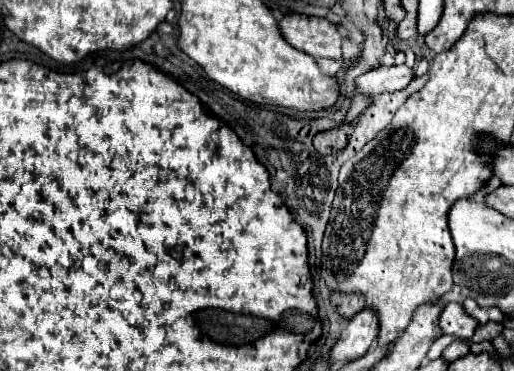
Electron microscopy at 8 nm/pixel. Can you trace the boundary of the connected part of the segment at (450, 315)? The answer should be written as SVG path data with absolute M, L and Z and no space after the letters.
M447 303L439 315L439 327L447 335L457 335L463 339L471 339L477 329L477 319L465 313L461 303Z

